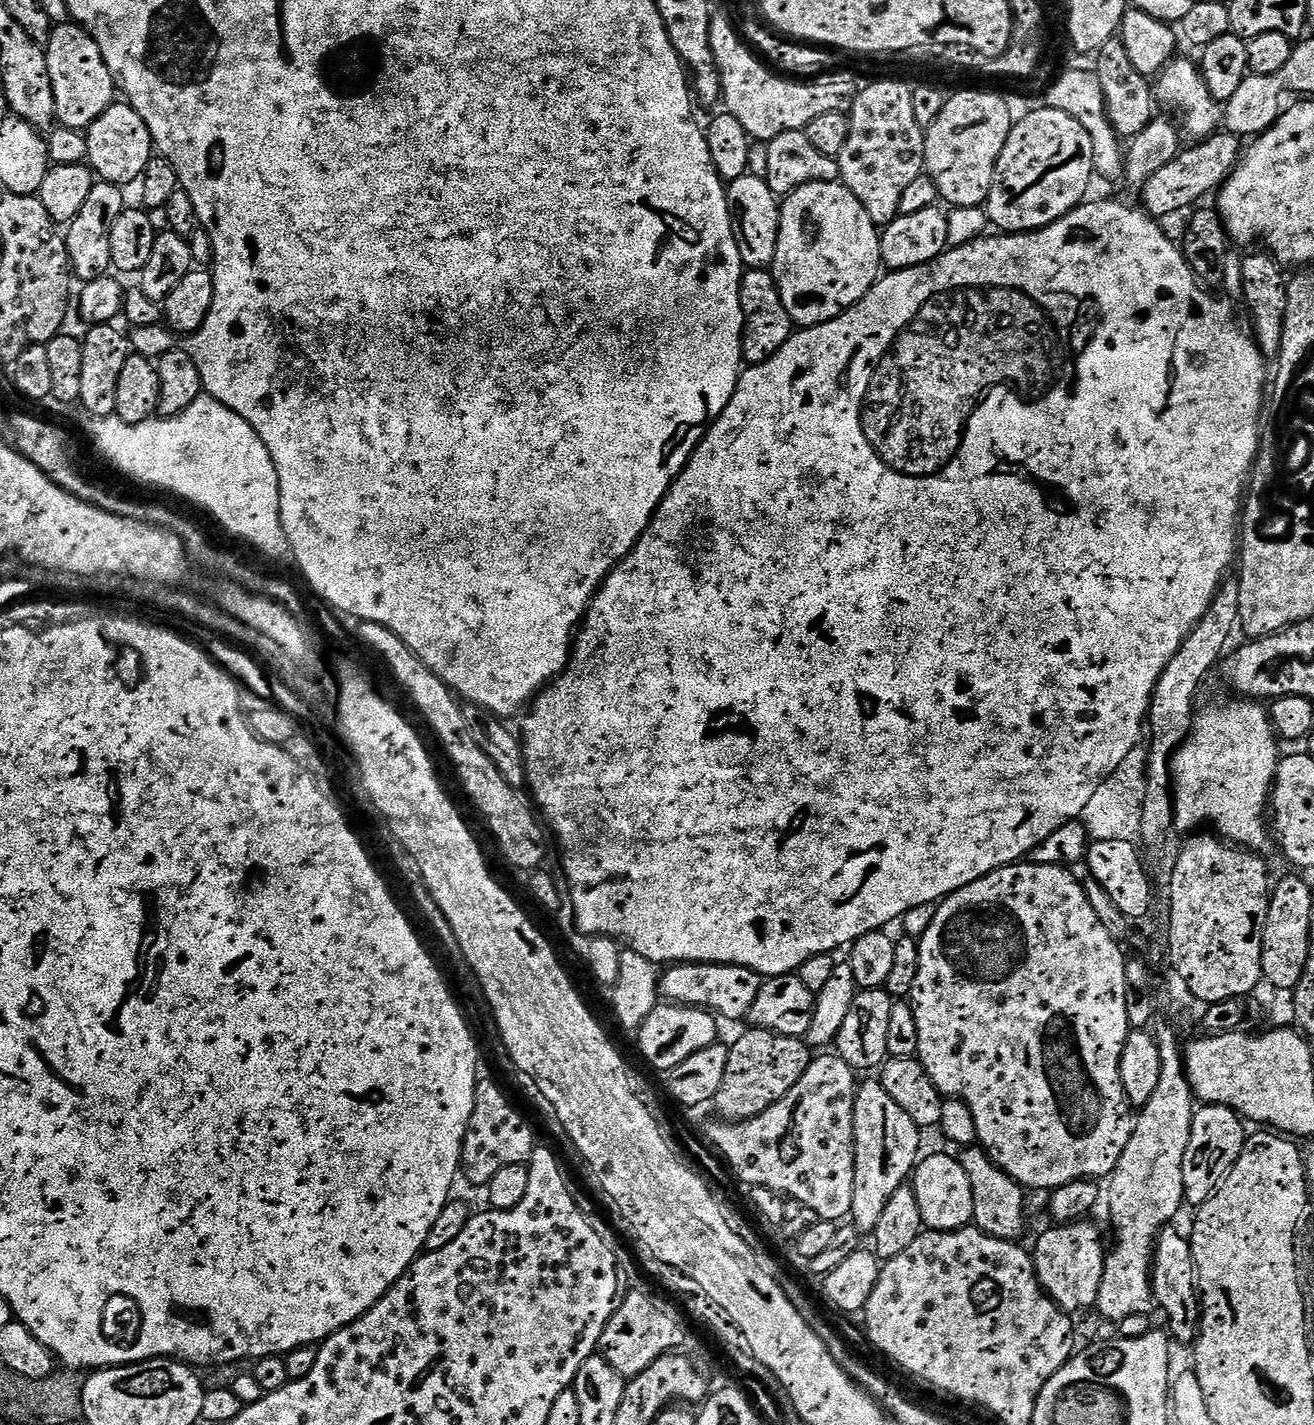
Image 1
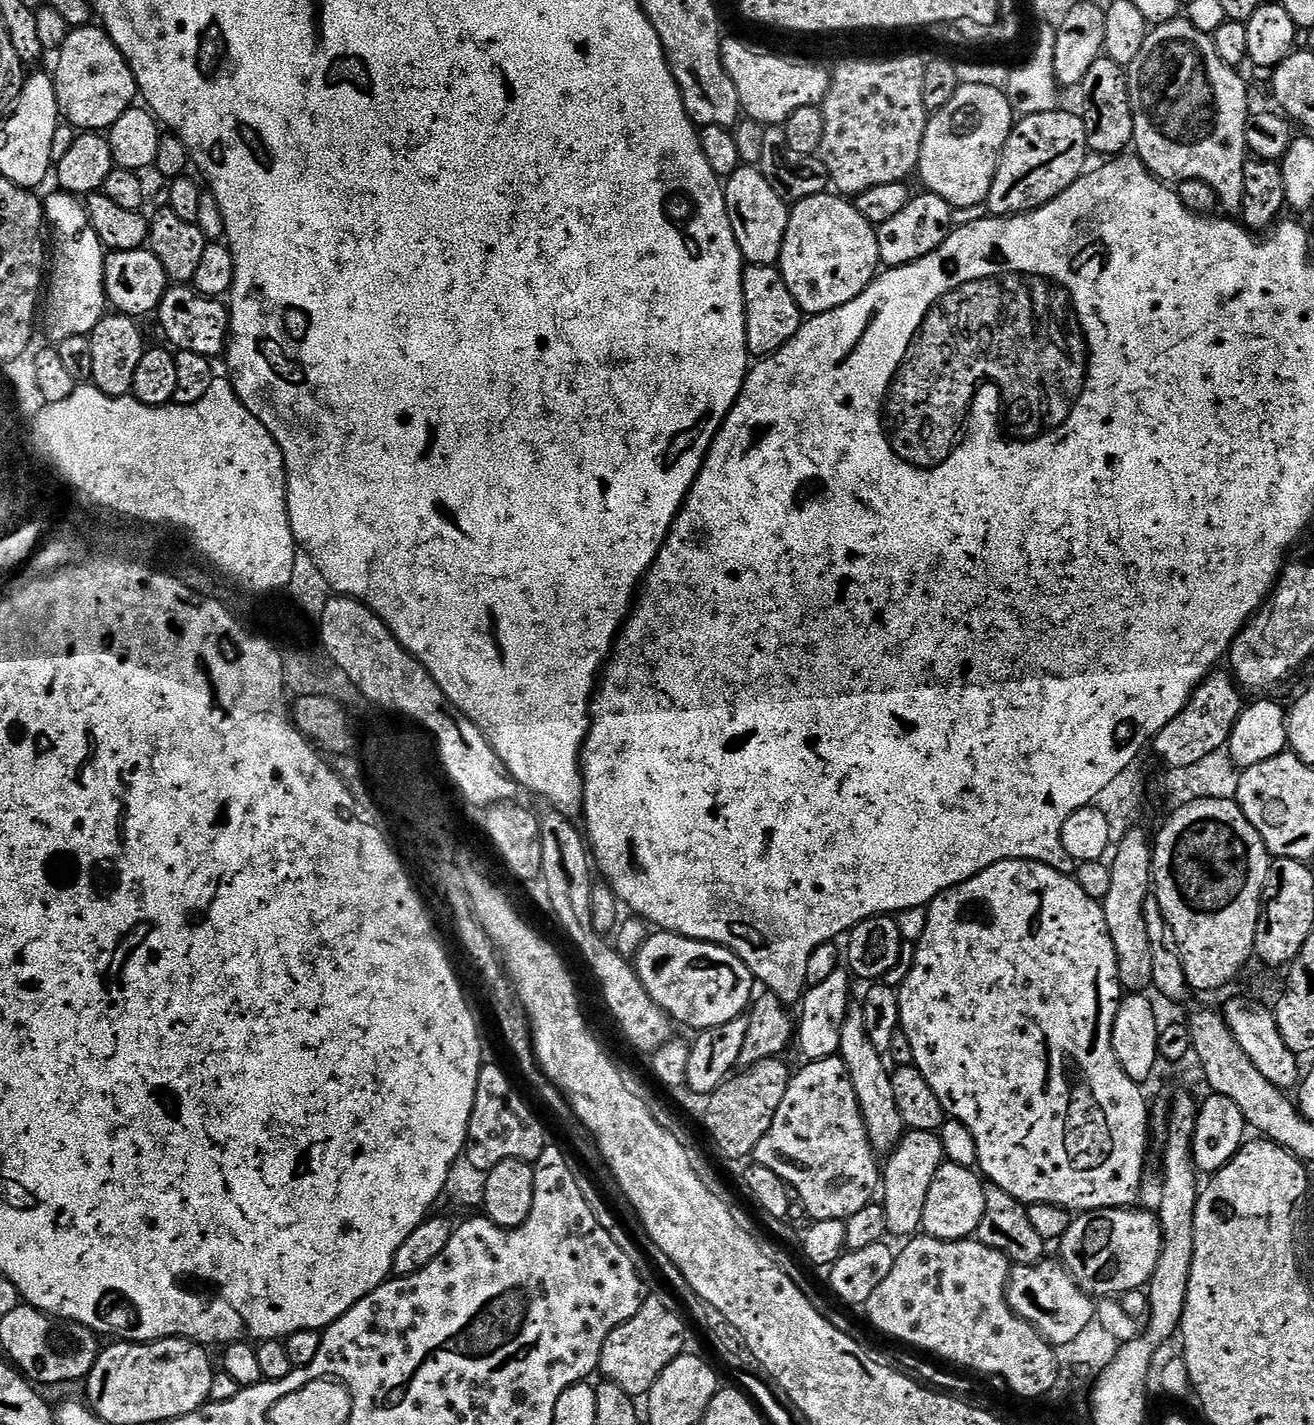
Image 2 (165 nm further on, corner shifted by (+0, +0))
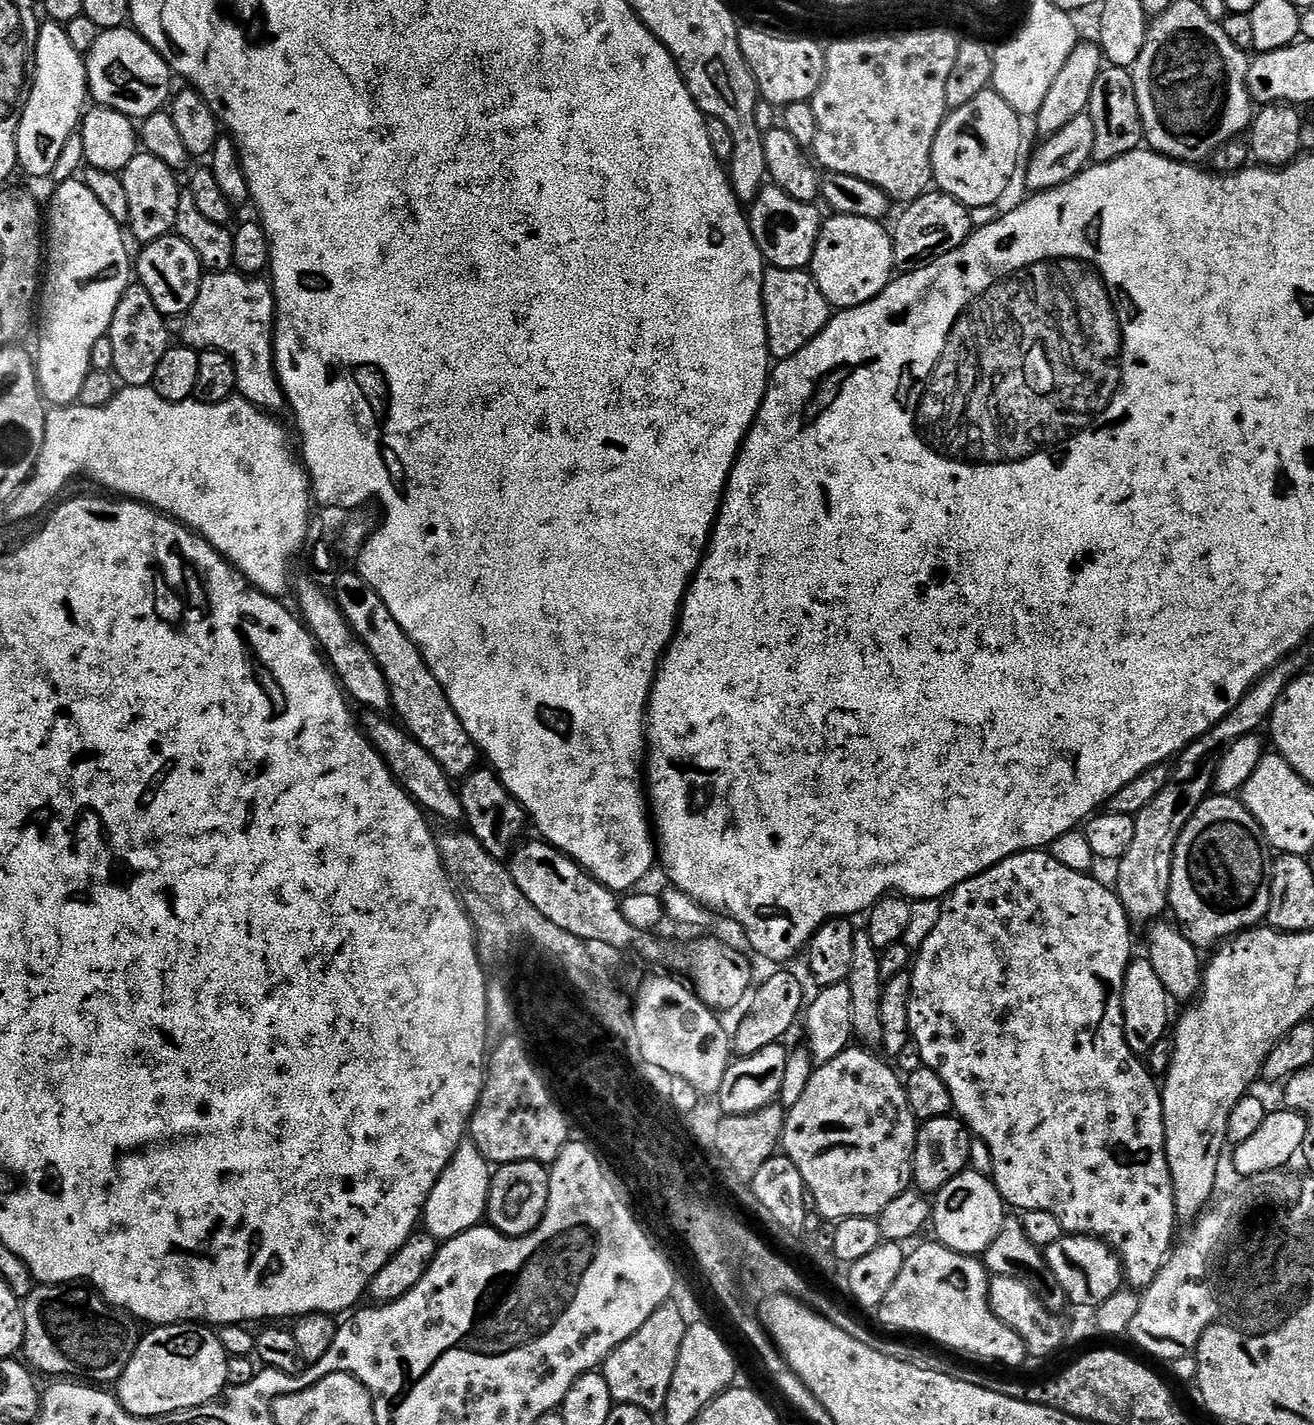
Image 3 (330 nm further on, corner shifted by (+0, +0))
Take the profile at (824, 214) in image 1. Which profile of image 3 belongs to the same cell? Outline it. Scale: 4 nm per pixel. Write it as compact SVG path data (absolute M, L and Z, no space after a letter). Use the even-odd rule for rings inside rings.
M832 214L821 223L812 251L810 275L833 309L857 308L870 302L894 279L892 237L881 221Z

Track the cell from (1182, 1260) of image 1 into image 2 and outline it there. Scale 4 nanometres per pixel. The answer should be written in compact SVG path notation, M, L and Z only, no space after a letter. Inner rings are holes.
M1140 1206L1127 1208L1099 1208L1093 1212L1081 1212L1069 1222L1064 1236L1058 1241L1060 1247L1059 1263L1072 1276L1087 1296L1093 1298L1120 1298L1125 1292L1138 1291L1147 1285L1158 1264L1160 1247L1164 1239L1160 1234L1160 1221L1157 1213L1143 1212Z

